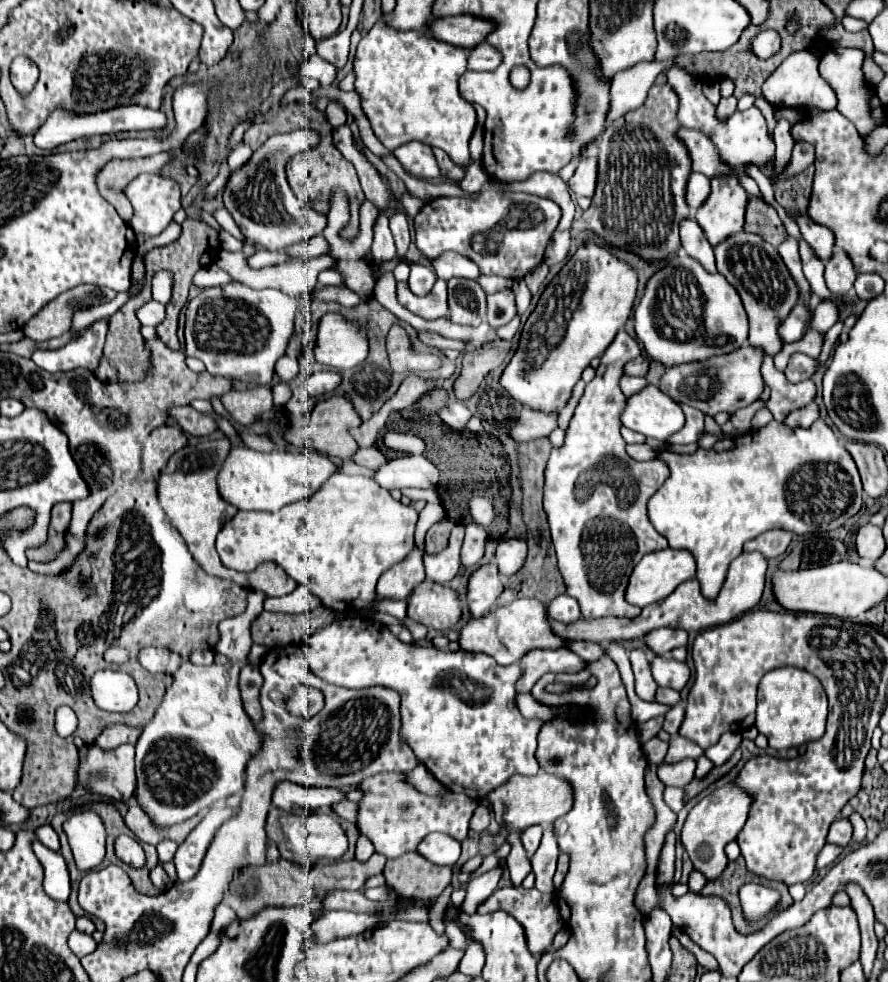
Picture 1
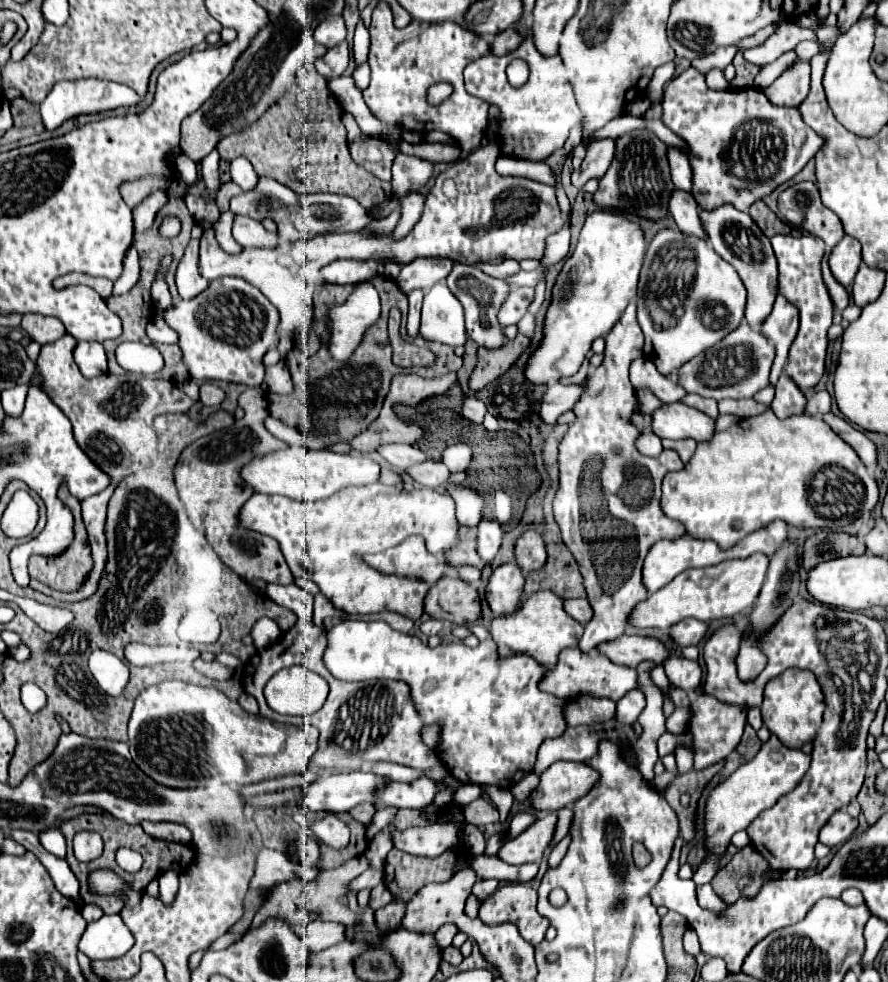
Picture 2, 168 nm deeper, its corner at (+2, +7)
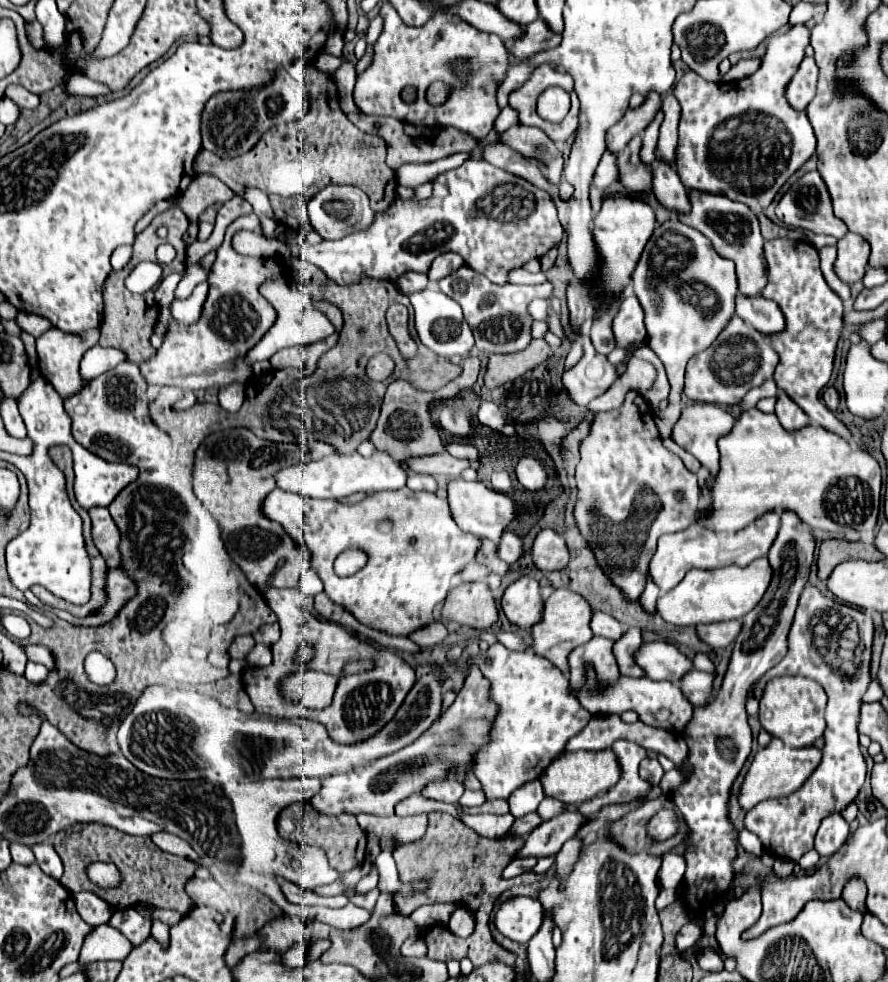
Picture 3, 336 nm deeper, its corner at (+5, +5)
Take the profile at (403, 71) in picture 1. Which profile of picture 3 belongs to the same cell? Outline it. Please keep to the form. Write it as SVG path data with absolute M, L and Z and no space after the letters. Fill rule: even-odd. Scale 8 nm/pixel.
M386 1L380 15L384 19L384 31L374 43L370 67L358 75L354 87L354 103L358 109L366 115L396 117L412 125L456 127L482 141L494 129L494 121L500 115L496 89L504 81L512 57L504 41L500 41L498 35L478 31L450 13L436 15L422 27L408 27ZM434 81L452 87L448 101L442 105L430 105L426 101L426 91ZM406 85L418 89L414 103L404 103L400 97Z

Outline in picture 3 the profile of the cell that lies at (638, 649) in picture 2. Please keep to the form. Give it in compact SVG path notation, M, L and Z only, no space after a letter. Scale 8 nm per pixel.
M666 641L646 643L636 653L636 663L646 671L646 677L670 683L678 683L686 673L694 669L692 659Z

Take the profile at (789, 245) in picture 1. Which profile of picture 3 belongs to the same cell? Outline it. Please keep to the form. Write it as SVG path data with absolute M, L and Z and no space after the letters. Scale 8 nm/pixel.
M770 239L764 243L764 257L768 263L768 285L760 291L762 297L774 301L784 313L786 327L768 337L770 345L780 357L774 373L778 389L782 389L804 413L820 427L852 439L848 427L834 417L820 399L820 391L828 385L836 355L836 345L842 333L842 299L828 287L820 273L818 249L806 241Z

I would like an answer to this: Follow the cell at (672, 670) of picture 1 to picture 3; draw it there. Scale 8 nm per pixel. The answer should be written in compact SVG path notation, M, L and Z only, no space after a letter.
M694 671L690 673L690 677L684 677L680 681L680 689L694 707L702 707L714 697L712 683L714 683L714 677L710 673Z

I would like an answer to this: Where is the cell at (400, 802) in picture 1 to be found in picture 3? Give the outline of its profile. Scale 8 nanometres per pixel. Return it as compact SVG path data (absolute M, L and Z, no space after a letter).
M374 869L372 871L372 875L368 875L368 877L364 877L358 885L356 885L356 889L354 889L354 893L356 895L364 895L364 893L368 893L370 889L374 889L378 885L378 871Z

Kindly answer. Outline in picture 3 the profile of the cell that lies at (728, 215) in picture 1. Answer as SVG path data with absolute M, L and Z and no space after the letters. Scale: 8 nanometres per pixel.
M806 25L790 27L782 35L772 35L768 41L768 51L762 59L760 69L740 81L730 83L710 83L698 73L686 73L676 85L674 95L682 105L680 139L676 147L676 173L686 189L702 189L708 193L722 193L734 201L746 203L754 213L764 211L788 177L800 169L816 151L816 137L812 125L804 111L796 111L784 97L788 83L796 75L804 49L810 45L810 29Z

